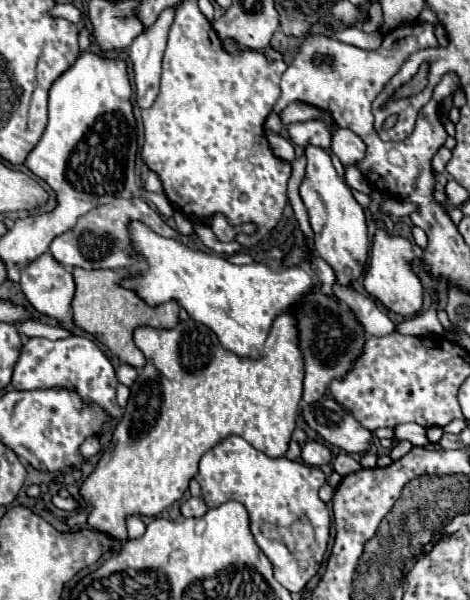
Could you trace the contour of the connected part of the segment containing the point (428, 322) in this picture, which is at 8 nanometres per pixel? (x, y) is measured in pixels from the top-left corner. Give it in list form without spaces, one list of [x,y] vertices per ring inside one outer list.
[[[433,297],[433,307],[429,311],[423,311],[413,319],[397,323],[395,331],[399,331],[401,335],[439,335],[441,337],[445,333],[445,329],[437,319],[435,307],[437,307],[437,301]]]

